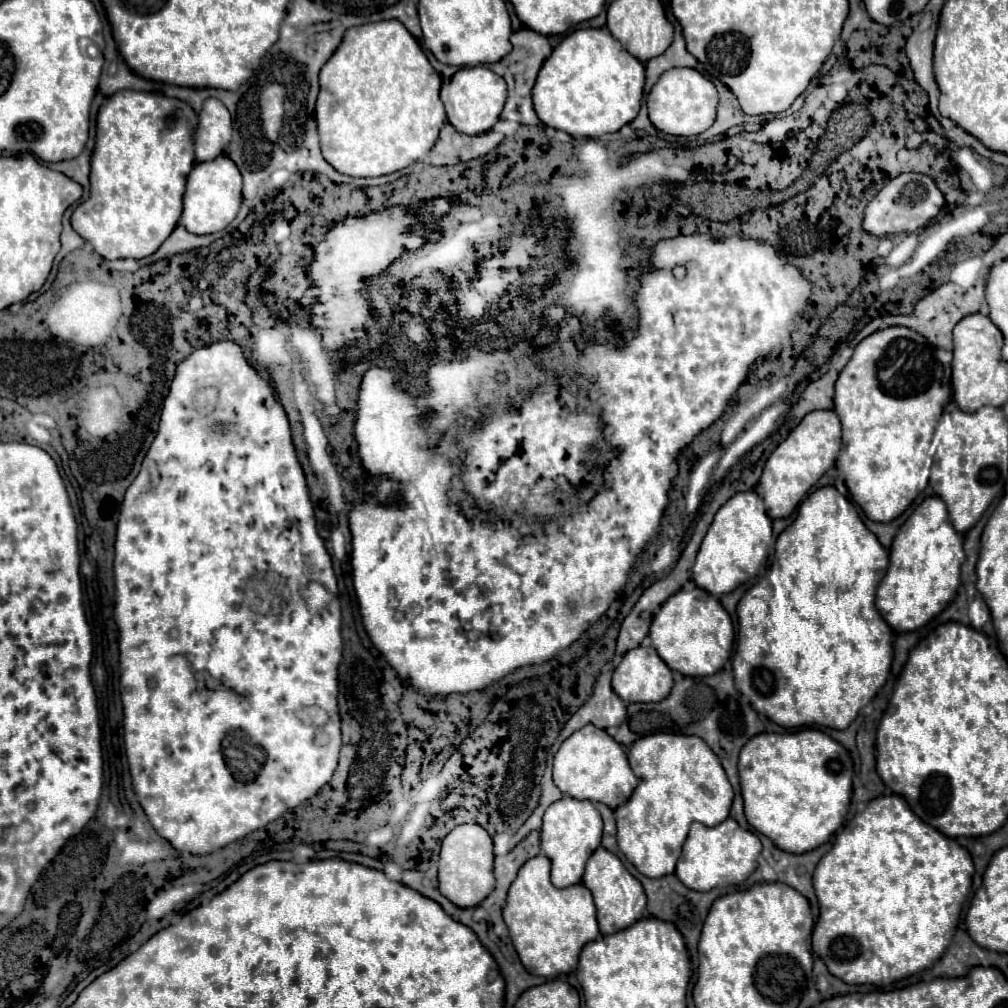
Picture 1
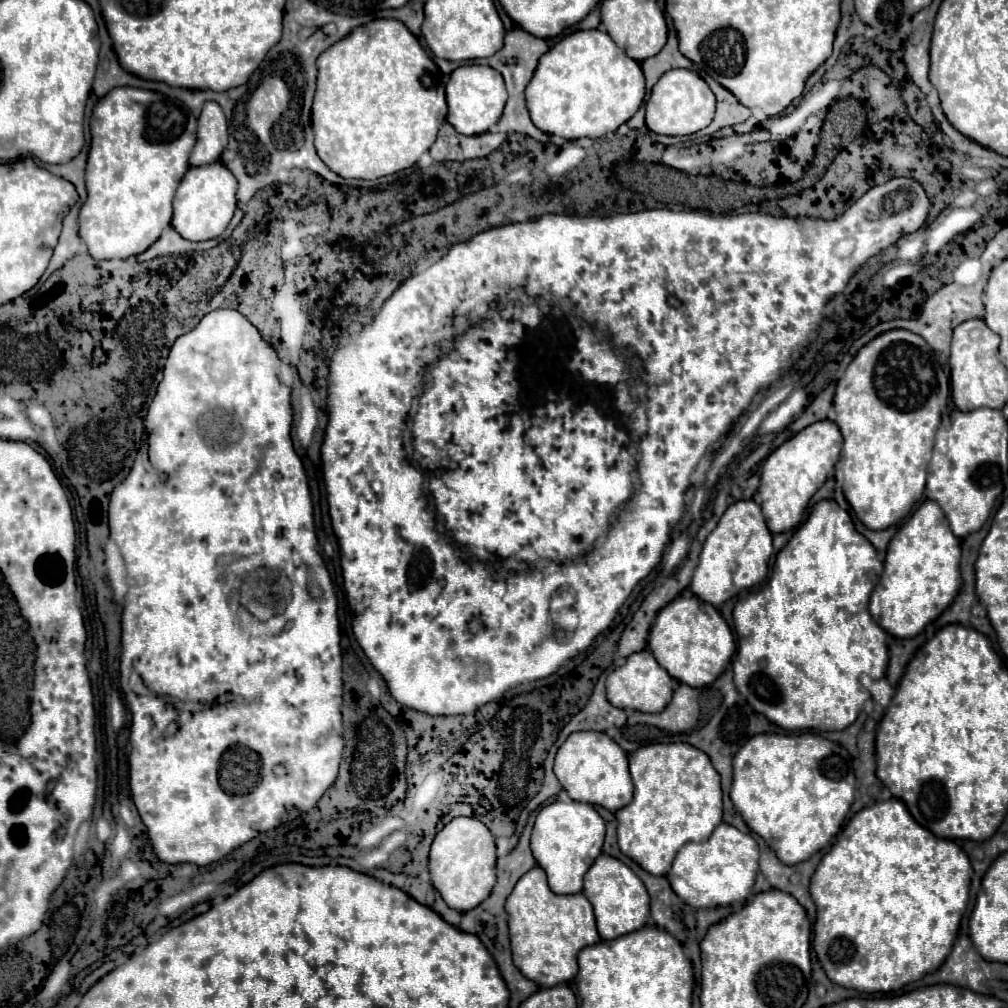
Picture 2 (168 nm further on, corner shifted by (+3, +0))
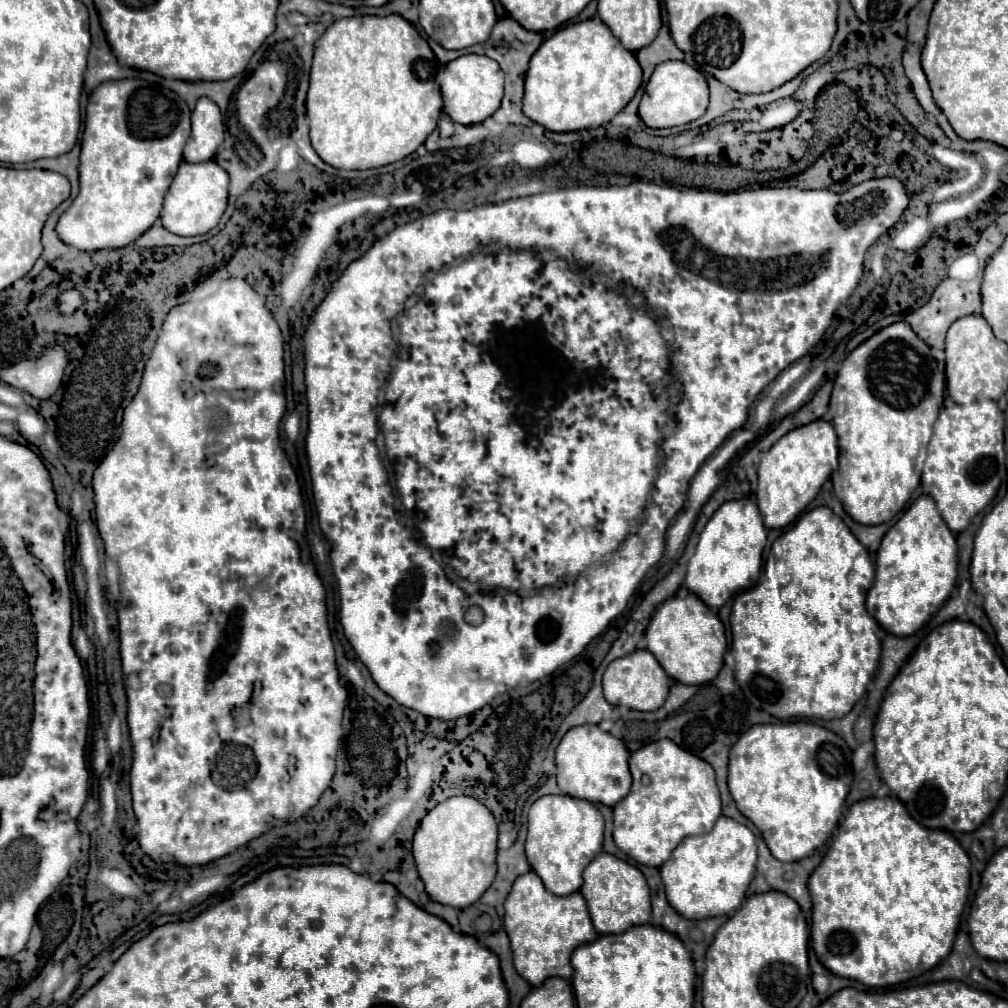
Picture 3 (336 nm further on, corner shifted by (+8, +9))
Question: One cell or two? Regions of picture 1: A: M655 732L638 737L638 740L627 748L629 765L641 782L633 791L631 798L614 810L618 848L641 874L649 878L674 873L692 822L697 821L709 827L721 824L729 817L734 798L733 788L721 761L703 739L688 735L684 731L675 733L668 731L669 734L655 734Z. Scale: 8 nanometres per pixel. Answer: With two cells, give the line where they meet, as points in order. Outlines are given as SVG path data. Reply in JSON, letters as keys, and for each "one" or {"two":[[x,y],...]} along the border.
{"A":"one"}

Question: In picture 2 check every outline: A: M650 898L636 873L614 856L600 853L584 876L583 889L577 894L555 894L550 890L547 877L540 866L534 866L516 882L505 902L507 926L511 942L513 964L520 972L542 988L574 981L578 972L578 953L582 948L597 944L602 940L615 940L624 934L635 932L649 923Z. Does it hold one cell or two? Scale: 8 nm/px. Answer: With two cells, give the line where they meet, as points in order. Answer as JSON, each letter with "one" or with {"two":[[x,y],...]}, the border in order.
{"A":{"two":[[580,893],[591,905],[597,933],[601,938]]}}

